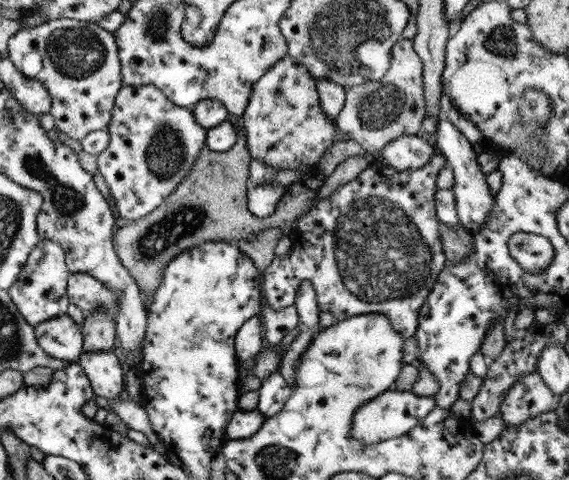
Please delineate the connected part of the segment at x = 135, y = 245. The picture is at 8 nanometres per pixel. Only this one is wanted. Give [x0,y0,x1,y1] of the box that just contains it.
[114,124,320,311]

